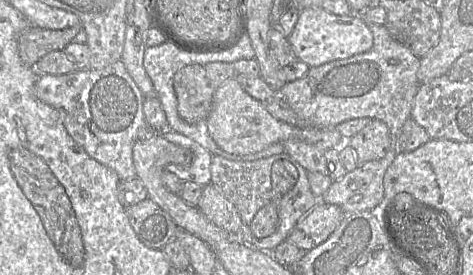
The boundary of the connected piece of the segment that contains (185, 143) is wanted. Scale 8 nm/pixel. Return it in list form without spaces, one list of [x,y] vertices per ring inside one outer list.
[[[171,129],[163,131],[162,134],[167,141],[189,149],[193,155],[190,166],[170,163],[166,166],[166,169],[184,182],[194,182],[203,186],[208,185],[211,182],[210,165],[212,154],[196,141]]]

